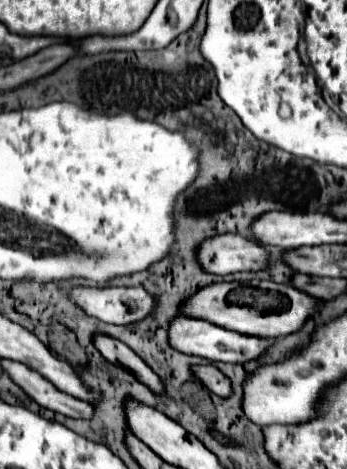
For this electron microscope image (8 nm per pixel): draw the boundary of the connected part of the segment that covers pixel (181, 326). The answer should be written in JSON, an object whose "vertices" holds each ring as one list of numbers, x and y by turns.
{"vertices":[[176,318,170,324,170,344,184,352,184,354,192,354,192,356,200,356,212,362,228,362,228,364,246,364,250,360,260,360,268,346,272,344,272,340,266,338,256,338,256,336,246,336,246,334,238,334,232,330,224,330,220,326,214,326,206,320,200,318]]}

